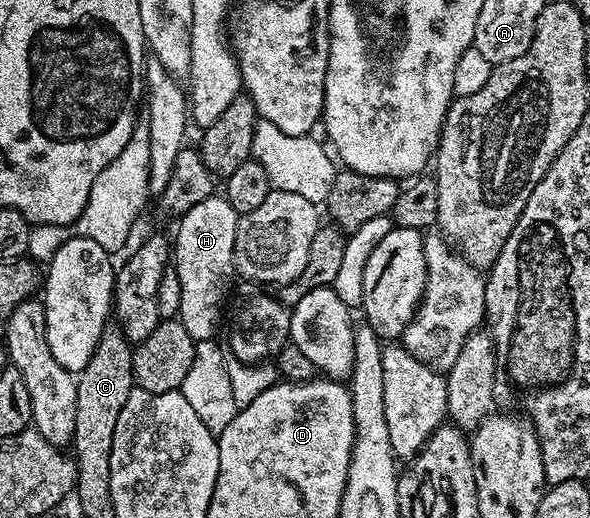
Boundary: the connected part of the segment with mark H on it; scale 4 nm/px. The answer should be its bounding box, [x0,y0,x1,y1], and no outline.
[173,194,239,341]

